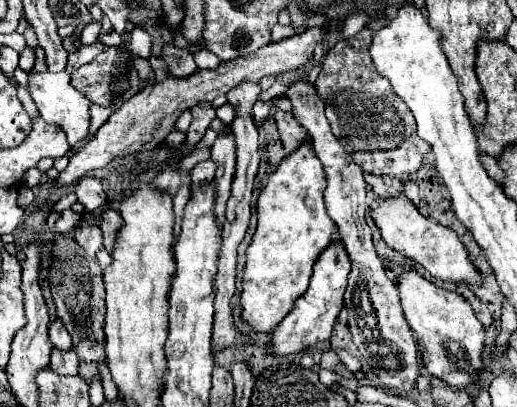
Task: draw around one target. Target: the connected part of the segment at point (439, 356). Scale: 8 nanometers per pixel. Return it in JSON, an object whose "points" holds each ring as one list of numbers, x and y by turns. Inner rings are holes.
{"points":[[407,271,399,277,399,295,429,375,457,389,475,383,479,371,483,369,485,327,475,317,471,305,459,293,437,287,417,271]]}

